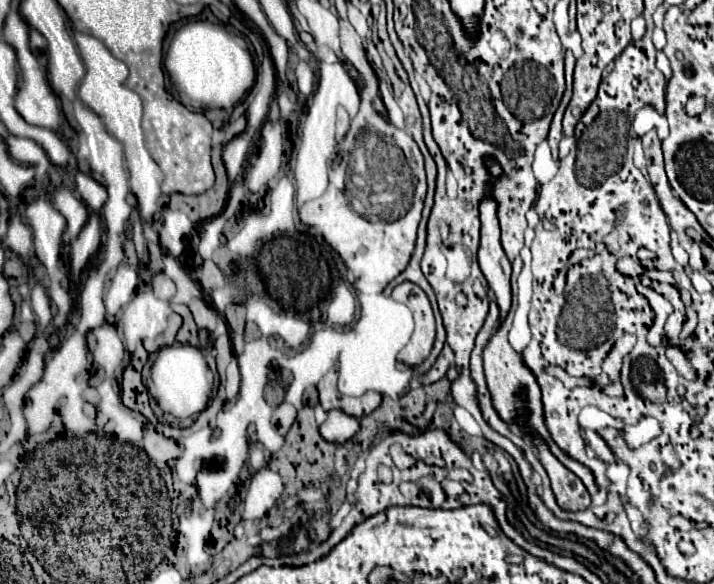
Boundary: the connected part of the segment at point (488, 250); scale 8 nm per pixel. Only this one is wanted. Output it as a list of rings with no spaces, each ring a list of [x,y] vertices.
[[[484,197],[478,205],[480,211],[480,249],[478,263],[494,293],[500,307],[500,319],[506,317],[510,309],[510,261],[500,245],[498,227],[498,203],[494,197]]]

